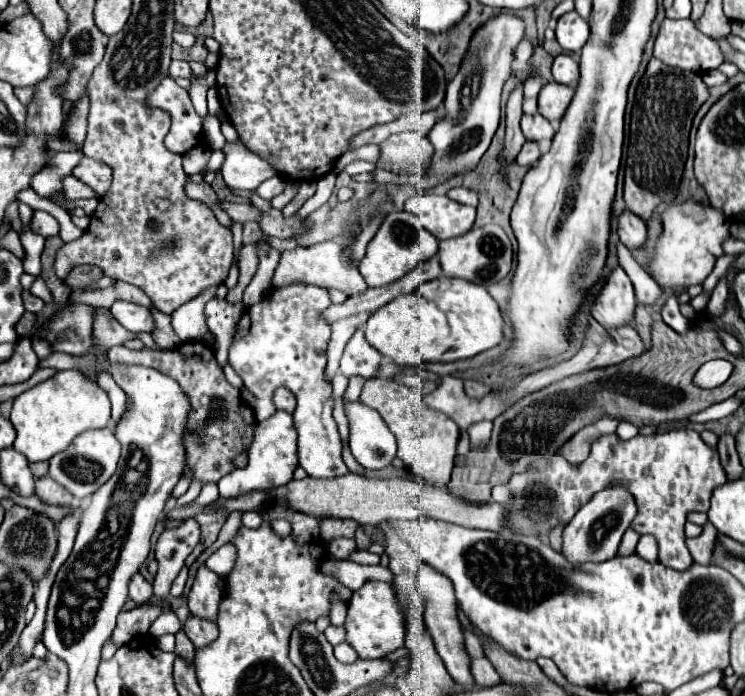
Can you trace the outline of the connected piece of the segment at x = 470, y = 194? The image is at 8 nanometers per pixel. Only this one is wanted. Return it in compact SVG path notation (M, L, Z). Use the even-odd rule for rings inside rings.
M454 187L448 191L448 197L462 203L462 205L472 205L476 207L478 205L478 193L472 191L472 189L466 189L466 187Z

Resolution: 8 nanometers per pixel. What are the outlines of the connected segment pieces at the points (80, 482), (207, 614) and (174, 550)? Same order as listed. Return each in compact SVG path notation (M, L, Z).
M104 427L98 431L80 433L80 437L76 437L76 441L72 441L68 449L64 449L64 453L58 453L56 457L50 459L48 475L62 487L66 487L74 497L84 499L114 475L118 459L120 459L120 443L114 437L112 429Z
M200 565L188 595L188 609L192 615L202 619L218 617L218 603L222 599L222 591L218 587L218 575L212 573L206 565Z
M190 519L178 527L164 529L156 543L156 559L158 573L154 581L154 595L162 601L170 595L170 585L176 579L178 571L184 567L184 559L192 553L196 543L200 541L200 525Z

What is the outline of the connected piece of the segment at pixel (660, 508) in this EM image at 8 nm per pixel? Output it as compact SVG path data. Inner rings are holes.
M672 429L650 437L638 435L630 441L606 435L592 445L590 457L580 465L564 463L564 459L556 455L544 471L514 475L510 479L510 487L516 493L508 507L510 529L520 535L536 535L546 539L554 525L568 523L596 491L616 483L624 485L636 499L638 515L632 521L632 529L640 535L650 533L658 539L658 561L670 569L688 569L694 561L684 543L686 517L692 511L706 513L712 489L726 483L718 449L706 445L692 429Z

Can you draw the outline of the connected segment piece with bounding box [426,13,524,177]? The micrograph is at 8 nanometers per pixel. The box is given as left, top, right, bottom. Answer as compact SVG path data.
M500 13L484 21L472 35L468 51L456 77L448 83L444 107L446 117L430 131L430 143L436 153L426 175L454 175L466 167L474 167L486 153L500 121L500 93L506 79L512 75L514 49L524 39L524 19Z

